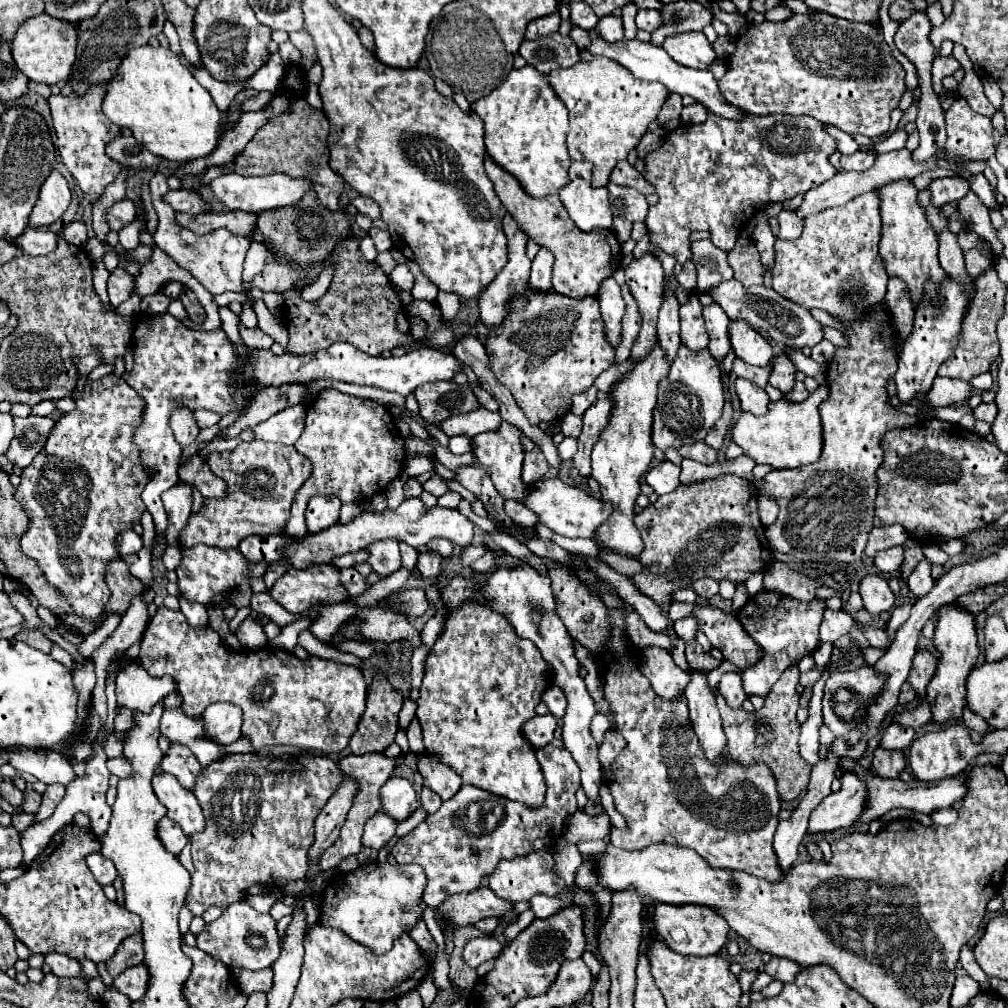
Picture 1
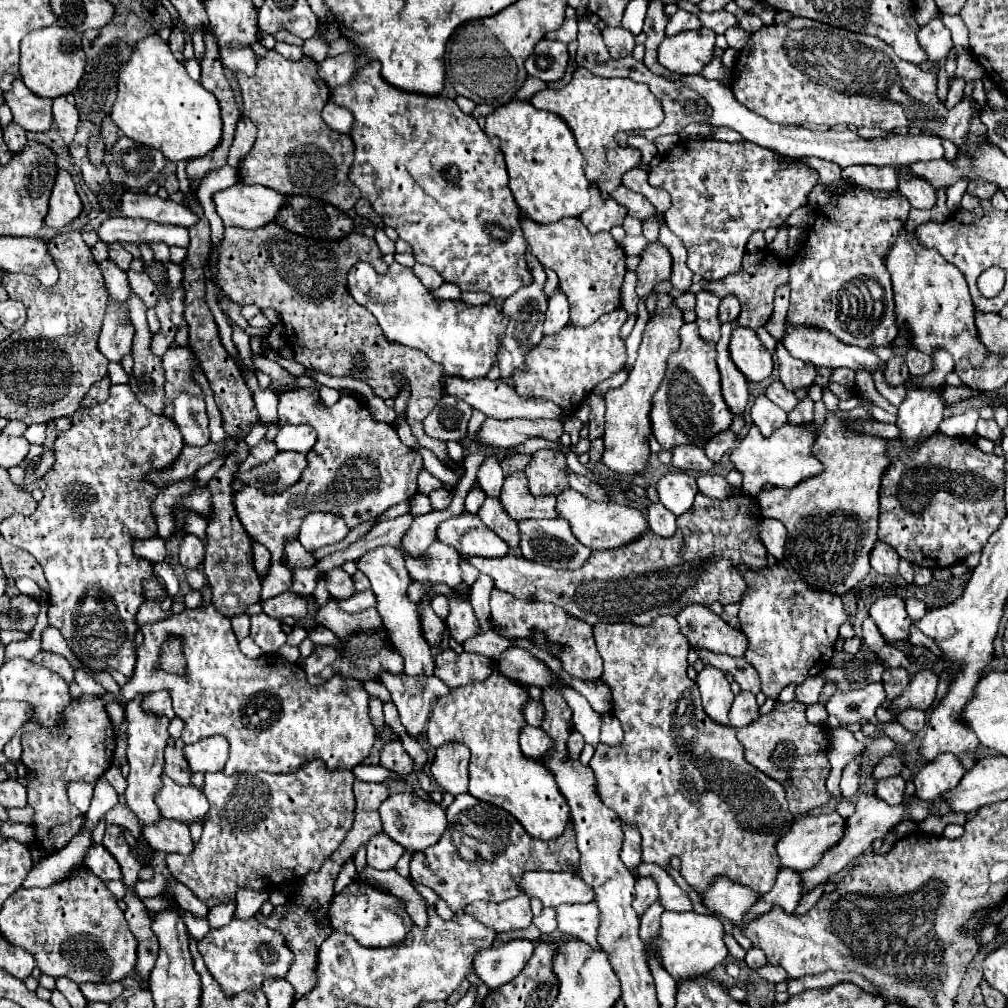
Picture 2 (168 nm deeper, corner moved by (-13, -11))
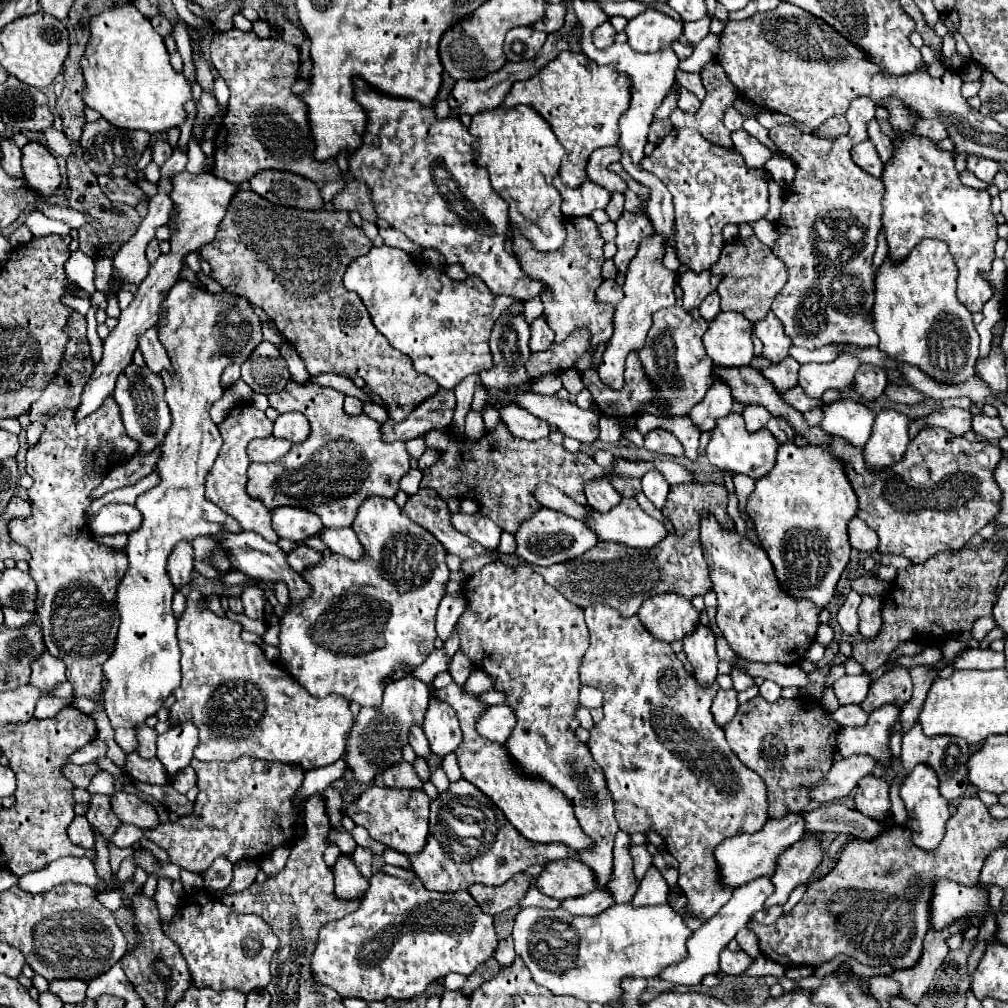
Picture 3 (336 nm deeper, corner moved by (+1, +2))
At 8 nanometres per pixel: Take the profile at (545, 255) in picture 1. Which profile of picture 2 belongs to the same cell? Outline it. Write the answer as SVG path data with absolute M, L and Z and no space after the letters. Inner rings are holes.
M554 292L550 302L548 302L548 312L544 320L544 336L552 336L560 332L568 324L568 308L566 308L566 298L562 292Z

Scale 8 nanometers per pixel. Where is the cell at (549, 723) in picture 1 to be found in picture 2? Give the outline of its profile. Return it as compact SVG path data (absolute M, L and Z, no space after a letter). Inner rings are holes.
M524 726L520 730L520 748L526 756L540 760L542 752L546 752L546 748L550 746L550 740L546 740L546 732L542 732L542 728L536 726Z

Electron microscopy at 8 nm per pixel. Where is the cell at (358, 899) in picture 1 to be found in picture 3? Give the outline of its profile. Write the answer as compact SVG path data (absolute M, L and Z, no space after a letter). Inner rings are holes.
M340 855L334 865L334 893L340 901L356 901L364 899L364 891L368 891L368 879L360 875L350 857Z

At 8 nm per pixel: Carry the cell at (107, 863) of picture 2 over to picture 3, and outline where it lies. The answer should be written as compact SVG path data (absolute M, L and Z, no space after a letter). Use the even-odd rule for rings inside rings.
M74 817L72 825L68 827L68 835L70 835L70 841L84 847L84 849L94 849L94 831L92 827L88 825L86 817Z

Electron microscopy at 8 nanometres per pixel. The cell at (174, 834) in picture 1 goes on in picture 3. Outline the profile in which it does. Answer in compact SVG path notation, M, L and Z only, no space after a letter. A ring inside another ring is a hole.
M124 791L114 793L112 795L112 809L122 823L136 825L142 831L160 825L160 817L156 813L156 807L142 801L138 795L124 793Z

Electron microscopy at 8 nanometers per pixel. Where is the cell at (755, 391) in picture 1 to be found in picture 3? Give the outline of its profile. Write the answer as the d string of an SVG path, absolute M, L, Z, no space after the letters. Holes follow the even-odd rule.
M744 407L742 417L746 421L748 431L758 431L768 423L768 419L772 415L768 415L768 409L764 409L764 407Z

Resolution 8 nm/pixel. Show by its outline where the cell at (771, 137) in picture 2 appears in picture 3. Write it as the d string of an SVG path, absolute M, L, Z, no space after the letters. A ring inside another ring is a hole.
M920 119L920 127L916 127L916 131L920 131L920 135L928 135L928 139L936 139L936 143L948 137L946 127L940 119Z

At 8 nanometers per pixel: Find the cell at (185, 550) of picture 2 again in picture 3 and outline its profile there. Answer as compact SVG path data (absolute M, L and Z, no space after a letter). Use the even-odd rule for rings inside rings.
M180 541L172 555L168 557L168 575L170 581L174 583L176 589L180 589L182 585L186 585L190 581L190 573L192 573L192 563L194 563L194 547L188 541Z

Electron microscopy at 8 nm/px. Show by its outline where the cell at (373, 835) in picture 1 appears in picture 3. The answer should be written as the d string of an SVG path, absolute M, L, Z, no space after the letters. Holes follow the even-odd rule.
M356 847L354 855L352 855L356 867L360 869L360 873L370 879L372 877L372 849L370 847Z

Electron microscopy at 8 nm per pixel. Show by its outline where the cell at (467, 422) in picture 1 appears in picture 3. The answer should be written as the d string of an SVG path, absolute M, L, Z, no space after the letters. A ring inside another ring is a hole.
M516 405L500 407L500 421L510 429L512 435L526 441L538 441L542 437L548 437L550 433L548 423L544 423L542 419L536 419L532 413Z

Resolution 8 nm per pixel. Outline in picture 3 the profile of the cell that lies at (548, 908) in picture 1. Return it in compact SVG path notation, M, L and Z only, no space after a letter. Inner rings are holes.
M592 891L588 895L580 895L576 899L562 899L560 905L570 911L570 915L600 915L600 911L614 905L614 899L608 891Z

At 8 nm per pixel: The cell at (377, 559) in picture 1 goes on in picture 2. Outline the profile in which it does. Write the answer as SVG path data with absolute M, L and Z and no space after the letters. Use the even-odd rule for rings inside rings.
M392 546L368 550L362 558L356 560L356 568L360 572L364 572L366 578L370 580L370 584L372 584L372 590L378 598L376 610L378 610L386 630L390 632L392 646L398 648L398 652L404 656L404 662L406 662L404 674L408 674L408 676L432 676L434 674L432 650L430 650L430 646L426 646L426 640L422 640L422 634L420 634L420 628L418 628L416 604L406 600L406 588L410 584L410 578L408 578L408 572L404 568L402 550L392 548Z

